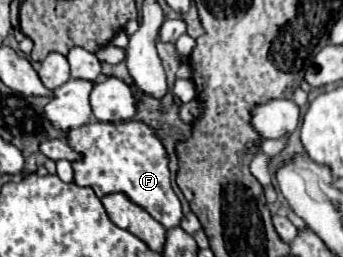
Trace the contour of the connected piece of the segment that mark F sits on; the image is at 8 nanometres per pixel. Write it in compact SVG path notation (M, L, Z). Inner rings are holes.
M92 118L82 128L70 130L64 142L82 156L80 160L72 162L74 184L92 188L98 198L122 192L134 204L144 208L166 230L180 224L182 204L172 188L170 168L168 168L170 156L162 138L158 136L158 130L144 124L142 120L112 124Z

